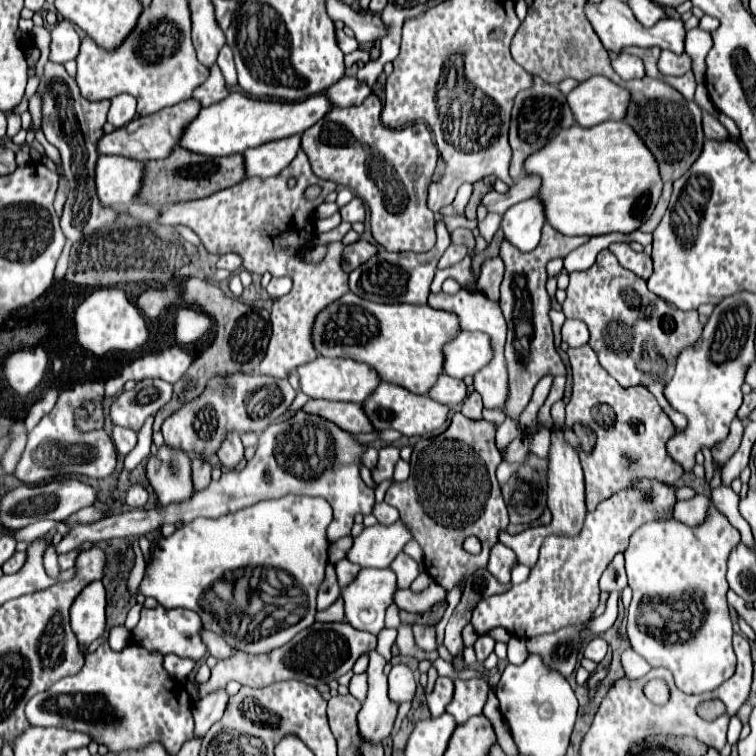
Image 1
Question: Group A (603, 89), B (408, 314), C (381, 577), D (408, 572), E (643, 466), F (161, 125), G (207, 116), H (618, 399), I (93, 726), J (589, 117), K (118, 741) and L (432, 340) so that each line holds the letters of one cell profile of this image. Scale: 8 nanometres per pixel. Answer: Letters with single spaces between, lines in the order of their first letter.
A J
B L
C
D
E H
F
G
I K

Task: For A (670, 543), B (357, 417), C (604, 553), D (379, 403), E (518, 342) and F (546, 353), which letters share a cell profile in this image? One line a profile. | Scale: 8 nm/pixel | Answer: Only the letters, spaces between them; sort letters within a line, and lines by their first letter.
A
B
C
D
E F

